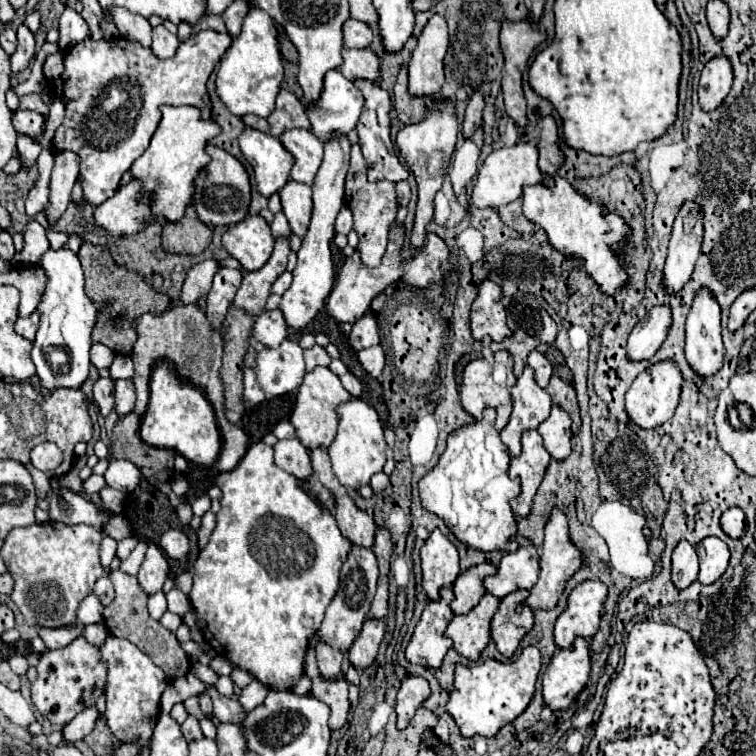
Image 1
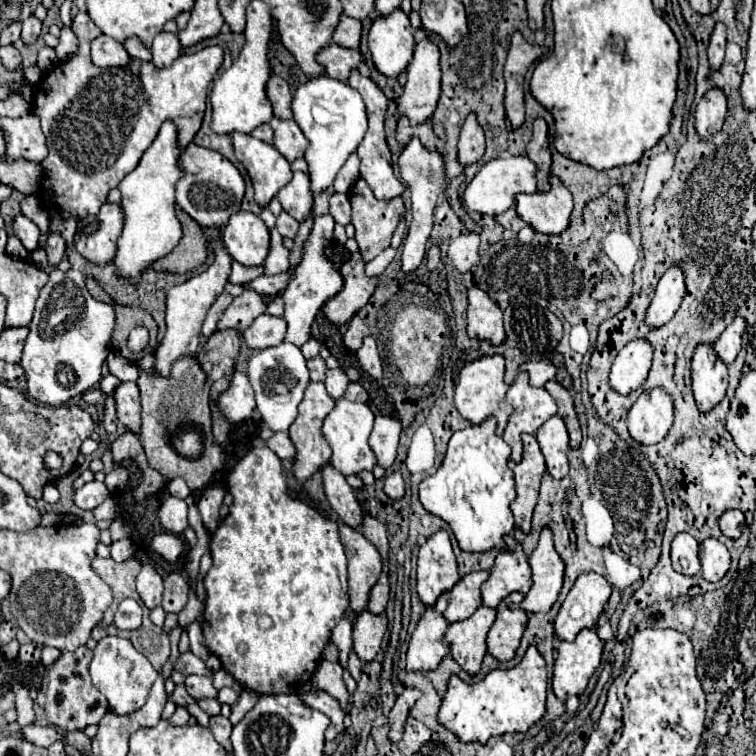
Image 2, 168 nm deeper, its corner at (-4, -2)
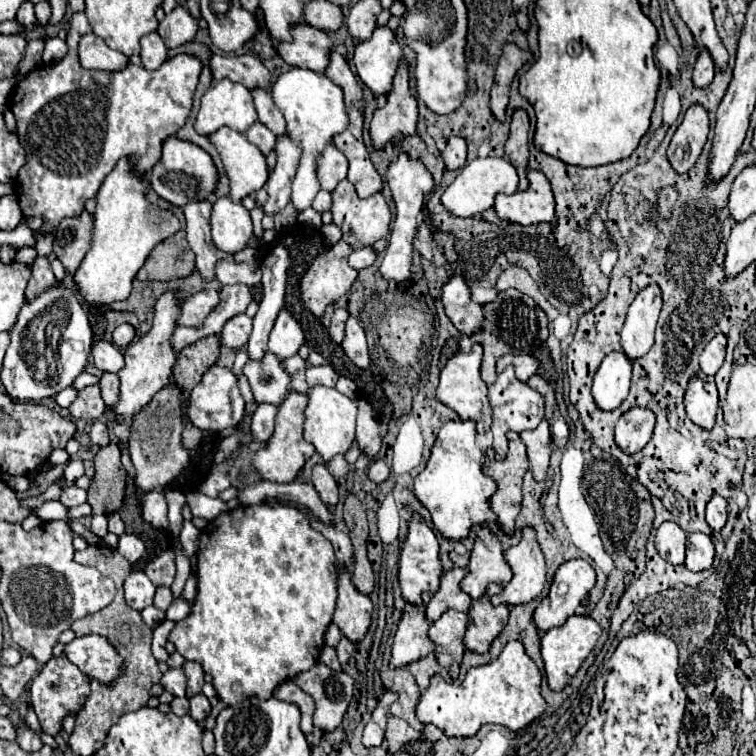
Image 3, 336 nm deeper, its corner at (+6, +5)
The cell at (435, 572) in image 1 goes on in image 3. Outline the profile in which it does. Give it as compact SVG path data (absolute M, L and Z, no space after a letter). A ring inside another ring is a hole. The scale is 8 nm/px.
M413 513L407 537L401 543L399 551L399 587L403 593L403 599L411 605L421 605L421 595L435 593L439 589L439 579L441 579L441 561L439 561L439 541L433 533L433 529L419 517L419 513Z

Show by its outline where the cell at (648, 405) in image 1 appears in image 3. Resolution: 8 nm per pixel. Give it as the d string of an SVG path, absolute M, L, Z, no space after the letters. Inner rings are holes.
M635 407L621 415L615 425L615 443L621 451L633 455L639 453L651 439L655 427L655 415L649 409Z

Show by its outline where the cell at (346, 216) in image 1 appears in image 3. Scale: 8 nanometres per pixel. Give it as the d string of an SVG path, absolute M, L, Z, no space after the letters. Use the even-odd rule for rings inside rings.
M319 191L317 193L317 197L313 199L313 205L311 205L315 211L319 211L319 213L323 213L323 211L329 211L329 207L331 207L331 193L327 193L327 191Z

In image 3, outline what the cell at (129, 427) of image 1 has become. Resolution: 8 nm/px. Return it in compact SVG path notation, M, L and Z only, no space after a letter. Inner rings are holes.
M101 447L95 455L95 475L87 489L87 503L93 515L109 515L119 511L125 493L125 469L119 459L119 447Z

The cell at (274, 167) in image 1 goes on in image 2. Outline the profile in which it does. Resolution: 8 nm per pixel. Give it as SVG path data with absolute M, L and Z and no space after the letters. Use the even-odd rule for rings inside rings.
M233 132L233 148L237 160L245 166L255 188L255 202L265 208L269 200L291 182L291 164L279 154L279 150L251 134Z

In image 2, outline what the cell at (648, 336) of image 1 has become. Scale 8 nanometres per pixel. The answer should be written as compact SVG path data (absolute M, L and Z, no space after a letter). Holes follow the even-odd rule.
M645 338L631 340L615 358L611 366L611 386L621 394L637 390L651 368L653 346Z

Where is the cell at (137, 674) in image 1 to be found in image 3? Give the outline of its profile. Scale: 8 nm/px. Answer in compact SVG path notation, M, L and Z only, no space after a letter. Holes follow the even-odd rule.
M85 635L73 639L63 647L63 655L87 677L93 677L101 683L113 683L121 675L123 659L101 635Z

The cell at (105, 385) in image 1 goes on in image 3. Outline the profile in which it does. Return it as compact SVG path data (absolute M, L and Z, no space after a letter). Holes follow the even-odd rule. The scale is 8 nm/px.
M95 421L89 435L91 435L91 441L99 447L105 447L109 443L109 431L107 431L107 425L103 421Z

